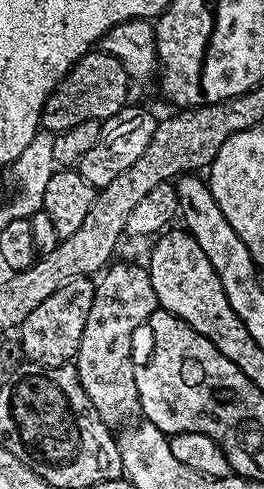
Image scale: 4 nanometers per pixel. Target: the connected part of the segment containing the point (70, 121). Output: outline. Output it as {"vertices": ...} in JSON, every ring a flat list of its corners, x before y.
{"vertices":[[100,48,92,49,59,80,58,87,48,96,42,109,41,129,59,134,68,128,76,128,76,124,84,124,84,120,103,123,128,105,129,98,126,97,130,89,132,83,128,72,124,72,124,64]]}

